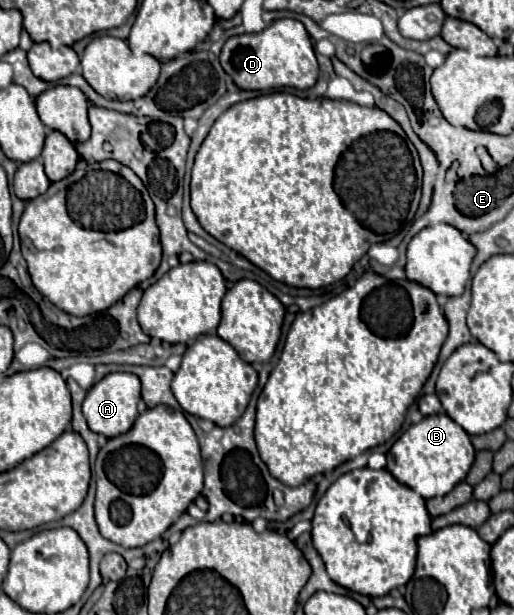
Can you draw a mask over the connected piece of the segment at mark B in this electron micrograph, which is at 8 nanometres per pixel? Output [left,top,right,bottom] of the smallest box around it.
[387,412,475,500]

